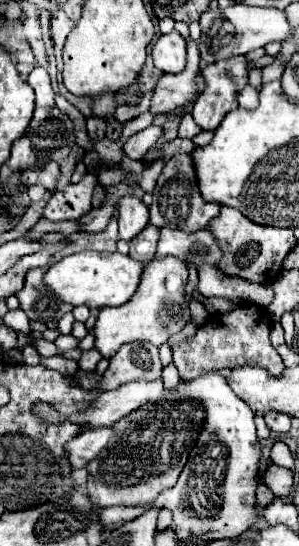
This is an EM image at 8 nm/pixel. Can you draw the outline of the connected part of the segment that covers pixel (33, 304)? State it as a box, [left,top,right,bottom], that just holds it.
[16,267,72,323]

